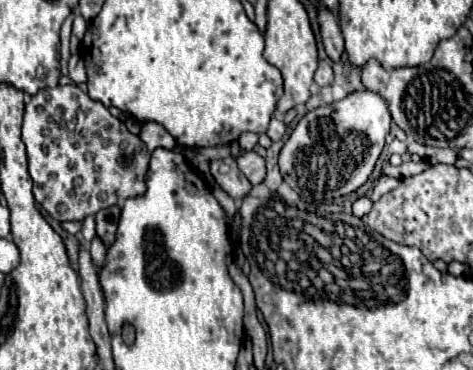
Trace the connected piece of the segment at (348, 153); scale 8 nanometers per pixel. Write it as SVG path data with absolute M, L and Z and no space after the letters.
M356 91L342 101L308 111L280 151L278 165L284 181L300 197L314 203L334 201L356 191L370 177L380 157L390 121L386 101L372 91Z

